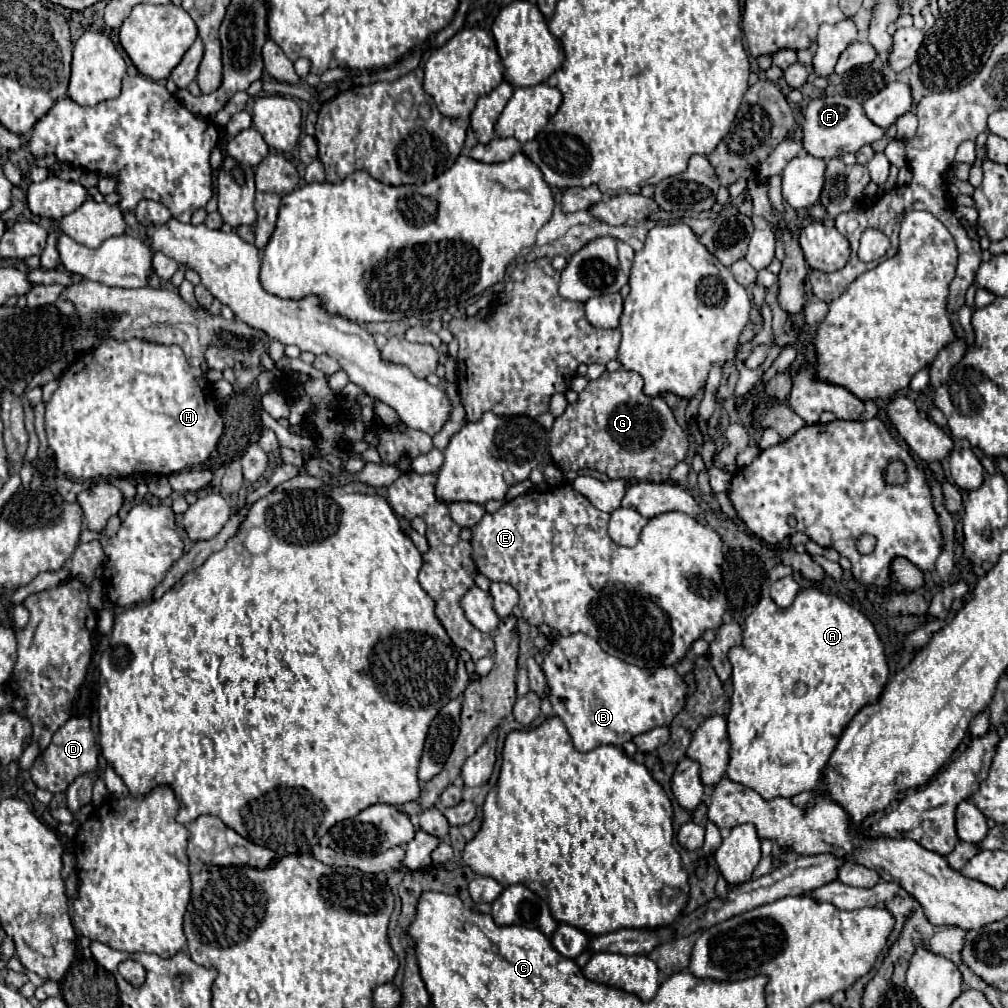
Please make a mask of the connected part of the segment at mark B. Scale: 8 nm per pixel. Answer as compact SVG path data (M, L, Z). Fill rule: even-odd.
M584 633L554 639L550 653L544 657L544 665L540 667L550 687L554 715L566 723L578 751L592 751L600 745L622 745L654 727L666 727L682 709L686 699L686 685L674 669L638 669L634 665L626 665L624 661L618 661L616 657L610 657L606 651L602 651L602 647Z

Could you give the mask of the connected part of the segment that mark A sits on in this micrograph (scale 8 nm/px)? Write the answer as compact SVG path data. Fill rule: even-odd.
M806 589L796 595L796 601L788 609L780 609L774 605L768 593L762 593L758 603L754 605L752 613L744 621L744 641L742 645L730 649L728 659L732 663L732 697L730 697L730 713L728 713L728 737L730 737L730 765L728 765L728 779L742 783L756 793L760 793L764 799L774 799L774 797L794 797L802 791L816 791L822 787L824 771L828 765L828 759L846 729L846 725L852 721L852 717L866 705L876 703L884 691L884 685L888 681L888 663L884 657L884 645L874 631L874 625L854 607L844 603L840 597L826 595L818 589Z

